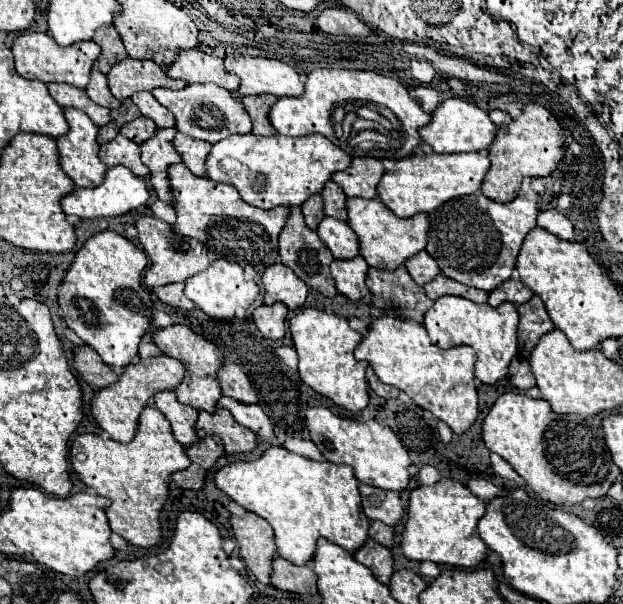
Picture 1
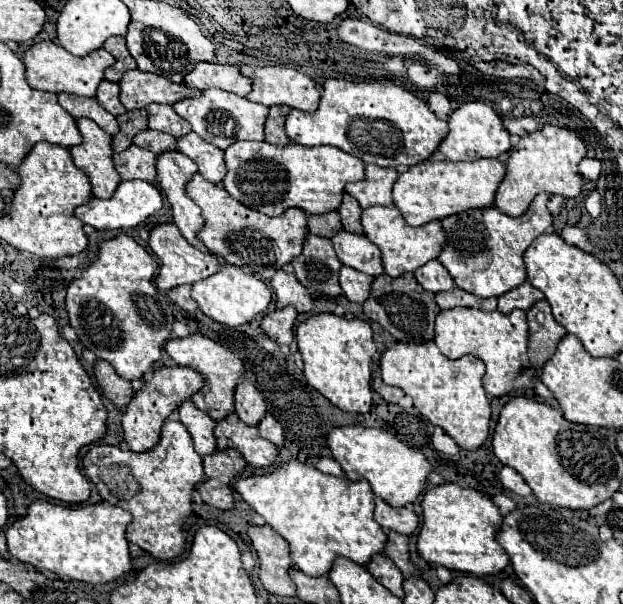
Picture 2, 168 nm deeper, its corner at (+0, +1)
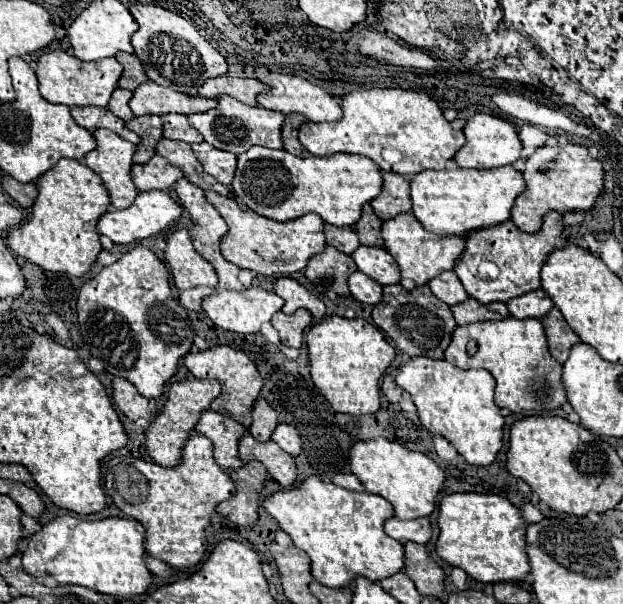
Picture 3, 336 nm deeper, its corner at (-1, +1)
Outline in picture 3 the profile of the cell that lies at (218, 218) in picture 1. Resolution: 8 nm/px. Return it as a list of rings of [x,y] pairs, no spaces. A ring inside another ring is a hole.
[[[214,191],[206,193],[206,199],[220,211],[220,215],[224,217],[224,221],[230,227],[230,231],[224,237],[224,243],[220,247],[224,251],[224,257],[242,269],[250,269],[250,271],[256,271],[266,277],[292,275],[292,273],[302,271],[308,265],[308,261],[314,255],[322,253],[326,247],[324,221],[316,213],[308,213],[302,219],[294,219],[292,223],[280,223],[280,221],[272,221],[268,217],[260,217],[258,213],[244,207],[236,199],[222,197]]]

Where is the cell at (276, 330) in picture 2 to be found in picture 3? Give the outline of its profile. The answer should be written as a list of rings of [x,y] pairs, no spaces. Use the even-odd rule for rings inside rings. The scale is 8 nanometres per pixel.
[[[300,309],[292,315],[286,315],[282,311],[278,311],[274,317],[272,317],[272,325],[278,329],[280,333],[280,341],[288,347],[296,347],[300,349],[302,343],[304,343],[304,331],[314,323],[314,317],[306,311],[306,309]]]

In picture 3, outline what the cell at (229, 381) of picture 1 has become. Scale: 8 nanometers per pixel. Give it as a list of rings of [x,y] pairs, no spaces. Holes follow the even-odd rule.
[[[258,399],[256,407],[252,411],[252,419],[254,421],[250,427],[250,435],[256,441],[268,441],[272,435],[272,429],[276,429],[276,425],[278,425],[278,417],[276,417],[274,409],[264,399]]]

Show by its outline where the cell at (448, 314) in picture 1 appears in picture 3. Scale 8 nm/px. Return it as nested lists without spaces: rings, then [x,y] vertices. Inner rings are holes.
[[[508,317],[504,321],[486,321],[486,323],[472,323],[468,327],[456,327],[456,335],[446,351],[446,361],[460,369],[486,369],[496,379],[496,405],[508,409],[512,413],[522,415],[554,415],[566,401],[566,389],[562,385],[562,365],[550,355],[548,341],[544,335],[544,327],[538,319],[514,319]],[[476,341],[476,353],[468,351],[468,343]],[[534,381],[544,383],[544,391],[534,391]]]

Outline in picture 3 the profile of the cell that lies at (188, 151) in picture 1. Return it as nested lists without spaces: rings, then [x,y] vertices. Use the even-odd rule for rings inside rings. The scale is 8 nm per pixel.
[[[196,143],[192,145],[192,151],[208,175],[212,175],[216,181],[224,185],[232,183],[236,171],[236,155],[224,153],[208,143]]]

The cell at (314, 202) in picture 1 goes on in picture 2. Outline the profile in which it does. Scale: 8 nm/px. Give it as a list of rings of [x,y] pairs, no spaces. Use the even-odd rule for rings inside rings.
[[[335,211],[323,213],[323,215],[307,215],[307,225],[309,231],[319,235],[319,237],[329,237],[335,235],[335,231],[341,231],[341,219]]]

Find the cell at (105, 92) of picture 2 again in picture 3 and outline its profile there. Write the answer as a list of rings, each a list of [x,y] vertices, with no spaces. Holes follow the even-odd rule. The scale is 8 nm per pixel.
[[[116,89],[116,91],[112,93],[112,99],[110,99],[108,109],[110,109],[112,113],[116,113],[120,119],[128,121],[128,119],[134,117],[134,113],[132,113],[130,107],[128,107],[128,101],[130,101],[130,99],[132,99],[132,91],[128,91],[128,89]]]

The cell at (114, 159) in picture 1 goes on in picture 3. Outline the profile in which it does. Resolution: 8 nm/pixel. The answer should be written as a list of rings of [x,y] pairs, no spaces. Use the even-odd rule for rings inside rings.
[[[156,155],[156,159],[152,159],[152,163],[148,165],[134,165],[132,177],[140,191],[152,191],[152,189],[168,191],[184,175],[178,167],[172,167],[168,159]]]

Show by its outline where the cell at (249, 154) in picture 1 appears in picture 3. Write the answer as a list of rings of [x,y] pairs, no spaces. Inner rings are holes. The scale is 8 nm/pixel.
[[[250,147],[238,157],[232,187],[238,199],[262,217],[292,221],[306,213],[318,213],[326,223],[352,227],[362,217],[362,207],[382,191],[382,173],[368,157],[330,155],[330,157],[296,157],[288,151],[268,147]]]

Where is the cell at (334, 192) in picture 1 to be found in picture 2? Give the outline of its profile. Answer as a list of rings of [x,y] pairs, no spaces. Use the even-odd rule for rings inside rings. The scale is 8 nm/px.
[[[343,193],[343,201],[341,201],[337,213],[339,213],[339,217],[341,217],[341,223],[343,223],[343,229],[345,229],[345,231],[363,233],[361,223],[359,223],[361,207],[359,207],[359,203],[357,203],[349,193]]]

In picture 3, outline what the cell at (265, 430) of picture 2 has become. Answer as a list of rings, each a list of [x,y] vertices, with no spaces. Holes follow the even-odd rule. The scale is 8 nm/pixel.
[[[278,425],[276,431],[272,433],[272,441],[280,445],[280,449],[284,449],[288,455],[296,457],[300,455],[302,451],[302,445],[300,445],[300,435],[298,431],[292,427],[292,425]]]

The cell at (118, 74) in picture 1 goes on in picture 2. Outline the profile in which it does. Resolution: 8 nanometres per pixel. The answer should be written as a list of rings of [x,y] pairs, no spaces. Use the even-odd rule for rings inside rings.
[[[131,69],[123,73],[119,81],[121,103],[125,109],[141,109],[147,103],[175,103],[179,99],[199,95],[197,89],[189,89],[183,83],[173,83],[163,75],[147,73],[141,69]]]

